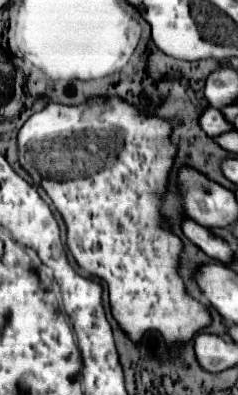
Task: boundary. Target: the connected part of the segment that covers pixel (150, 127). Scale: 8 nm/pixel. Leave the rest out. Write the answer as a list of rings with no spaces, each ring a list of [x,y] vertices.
[[[97,95],[83,105],[49,103],[19,129],[17,149],[21,167],[47,191],[63,217],[69,253],[83,271],[107,283],[111,313],[133,343],[139,343],[147,331],[161,331],[165,345],[171,351],[179,351],[197,331],[211,325],[211,311],[183,291],[179,275],[183,241],[161,215],[161,199],[167,193],[169,173],[177,155],[167,119],[143,115],[119,95]]]

